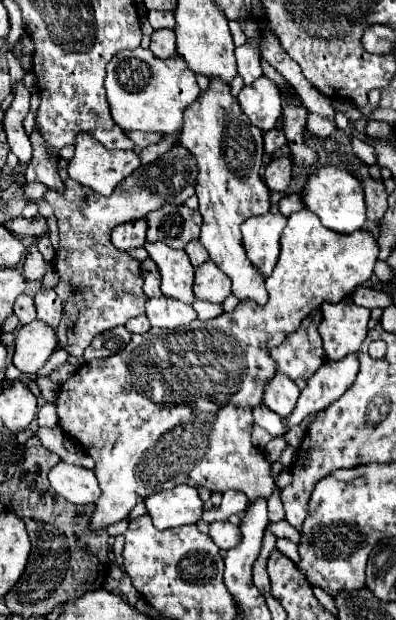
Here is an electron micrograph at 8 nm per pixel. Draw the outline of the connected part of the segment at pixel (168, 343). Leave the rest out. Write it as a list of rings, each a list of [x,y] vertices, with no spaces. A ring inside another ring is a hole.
[[[308,208],[294,212],[288,216],[288,224],[282,230],[280,236],[280,258],[278,264],[274,268],[274,272],[266,278],[266,290],[268,290],[268,302],[264,306],[256,304],[254,300],[246,298],[240,300],[238,306],[232,312],[224,312],[212,320],[194,320],[186,326],[178,326],[174,330],[162,330],[162,328],[150,328],[146,334],[134,334],[132,342],[118,354],[102,358],[102,360],[94,360],[94,362],[86,362],[84,366],[80,366],[62,386],[56,398],[56,408],[58,408],[58,416],[60,416],[60,426],[64,430],[64,434],[76,442],[82,444],[84,452],[90,454],[96,462],[96,478],[100,482],[102,488],[102,498],[98,498],[96,502],[96,514],[92,514],[92,526],[94,528],[106,528],[108,524],[114,524],[122,518],[126,518],[130,514],[130,510],[146,500],[150,494],[174,488],[178,484],[188,484],[188,486],[206,486],[210,492],[224,492],[224,490],[240,490],[248,496],[250,502],[256,502],[258,498],[268,500],[274,494],[274,478],[272,478],[272,468],[270,462],[262,456],[262,452],[258,448],[254,448],[254,444],[250,442],[250,434],[252,434],[252,426],[254,426],[254,418],[252,418],[252,408],[262,404],[262,396],[266,390],[266,384],[270,382],[270,378],[274,378],[276,374],[276,362],[270,356],[270,350],[274,346],[278,346],[280,342],[284,342],[292,332],[298,330],[300,322],[314,310],[318,310],[318,306],[322,302],[340,302],[344,300],[354,288],[362,286],[366,280],[370,280],[370,276],[374,274],[374,264],[376,264],[376,256],[378,256],[378,244],[376,238],[370,232],[364,230],[356,230],[354,234],[334,234],[332,230],[326,230],[322,226],[322,222],[318,222],[318,216],[312,214]]]

